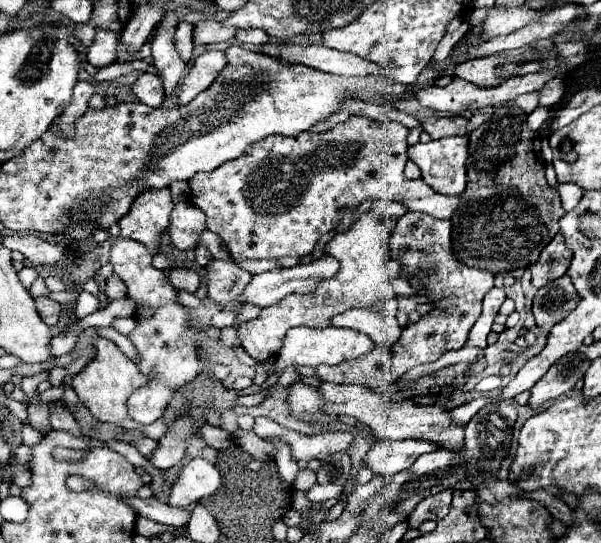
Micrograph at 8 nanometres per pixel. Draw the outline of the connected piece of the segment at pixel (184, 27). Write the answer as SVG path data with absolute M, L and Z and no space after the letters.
M179 23L177 33L175 33L175 47L179 55L189 61L193 53L193 25L191 23Z

